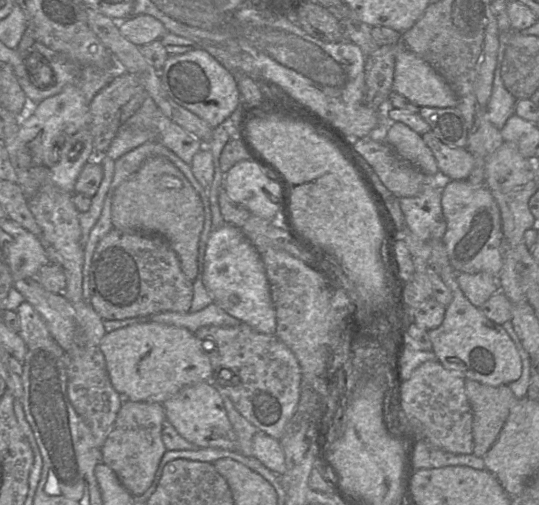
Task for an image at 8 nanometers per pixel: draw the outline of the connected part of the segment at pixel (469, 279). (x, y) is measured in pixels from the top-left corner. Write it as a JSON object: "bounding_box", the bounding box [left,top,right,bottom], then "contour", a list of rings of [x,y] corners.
{"bounding_box":[457,272,502,308],"contour":[[[488,272],[457,273],[457,280],[465,297],[477,308],[496,292],[502,291],[499,274],[493,275]]]}

